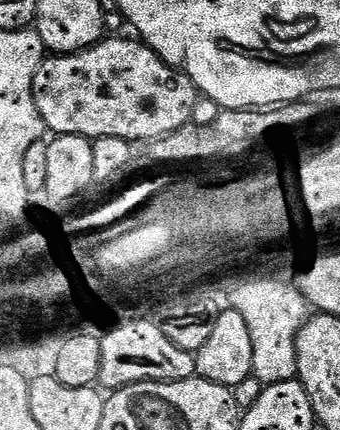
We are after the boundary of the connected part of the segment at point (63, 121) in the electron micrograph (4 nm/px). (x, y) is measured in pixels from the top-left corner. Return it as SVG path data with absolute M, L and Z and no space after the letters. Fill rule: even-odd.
M103 38L82 52L50 54L43 59L34 75L32 90L36 110L51 133L59 136L84 136L91 142L105 136L145 142L190 123L192 106L200 97L194 83L183 72L165 64L150 49L149 44L134 40Z

